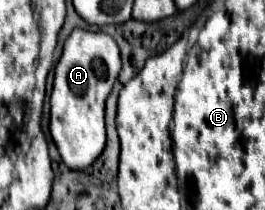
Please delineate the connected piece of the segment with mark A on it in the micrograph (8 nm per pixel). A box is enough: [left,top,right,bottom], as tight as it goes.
[50,29,122,171]

